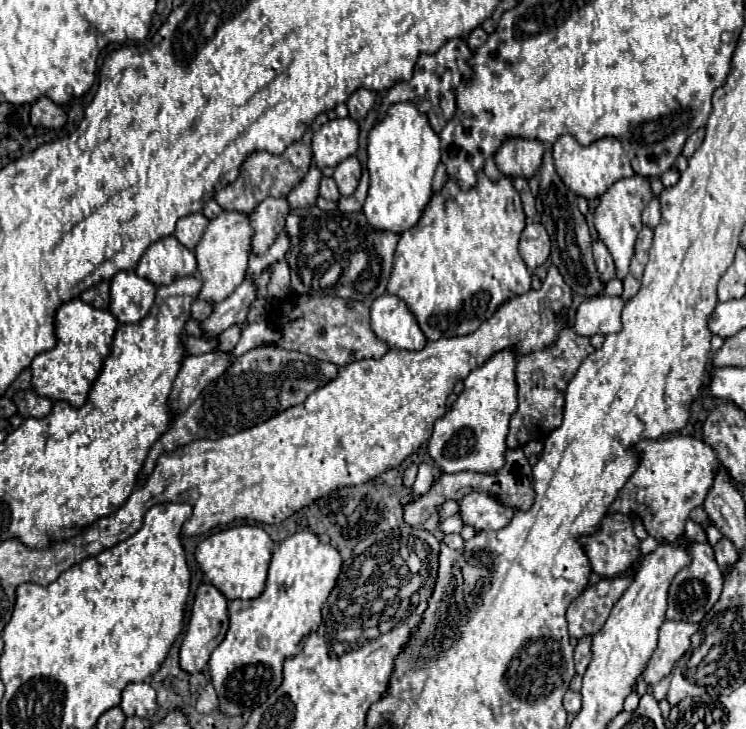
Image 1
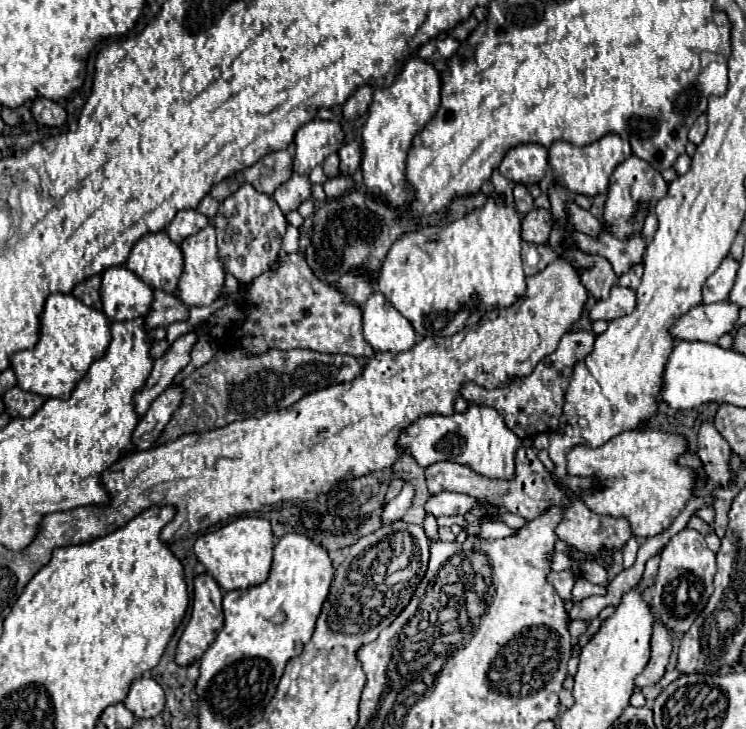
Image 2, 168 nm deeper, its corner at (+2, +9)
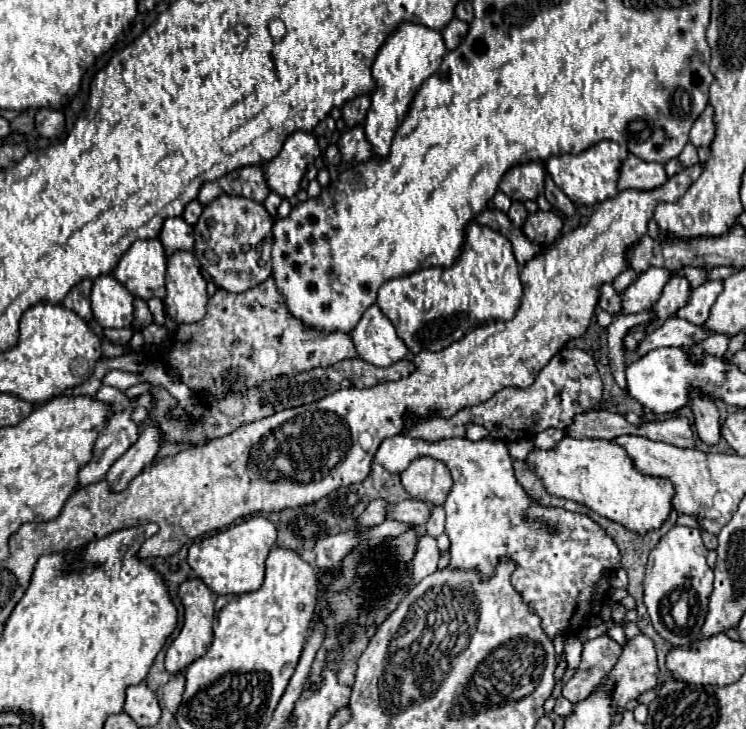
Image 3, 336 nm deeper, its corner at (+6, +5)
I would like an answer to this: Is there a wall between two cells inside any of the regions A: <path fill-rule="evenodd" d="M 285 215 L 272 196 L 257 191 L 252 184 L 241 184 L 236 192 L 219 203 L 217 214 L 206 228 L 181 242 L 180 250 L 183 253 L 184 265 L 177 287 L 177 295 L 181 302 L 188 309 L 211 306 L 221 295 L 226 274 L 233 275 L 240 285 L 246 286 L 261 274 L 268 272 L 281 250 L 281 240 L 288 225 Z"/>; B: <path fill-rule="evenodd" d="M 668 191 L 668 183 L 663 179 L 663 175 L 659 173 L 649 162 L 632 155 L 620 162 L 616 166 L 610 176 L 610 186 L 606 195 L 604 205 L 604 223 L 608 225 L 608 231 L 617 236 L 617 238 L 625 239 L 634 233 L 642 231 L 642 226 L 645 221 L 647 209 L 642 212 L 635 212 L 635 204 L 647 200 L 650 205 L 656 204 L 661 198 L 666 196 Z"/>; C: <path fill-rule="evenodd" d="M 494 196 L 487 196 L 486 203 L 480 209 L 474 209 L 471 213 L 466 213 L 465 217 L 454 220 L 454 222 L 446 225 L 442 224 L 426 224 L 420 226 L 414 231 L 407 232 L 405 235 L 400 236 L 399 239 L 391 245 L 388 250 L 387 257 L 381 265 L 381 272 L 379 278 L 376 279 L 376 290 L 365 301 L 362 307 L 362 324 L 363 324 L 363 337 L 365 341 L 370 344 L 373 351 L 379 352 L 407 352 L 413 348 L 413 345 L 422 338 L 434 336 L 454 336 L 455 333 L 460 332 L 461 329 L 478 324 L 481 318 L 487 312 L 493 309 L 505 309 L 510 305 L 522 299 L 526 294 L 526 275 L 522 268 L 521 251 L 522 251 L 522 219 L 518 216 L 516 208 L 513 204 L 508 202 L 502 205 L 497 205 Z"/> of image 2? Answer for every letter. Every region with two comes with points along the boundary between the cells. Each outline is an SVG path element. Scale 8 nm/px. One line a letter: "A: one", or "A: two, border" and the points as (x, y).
A: two, border (212, 222), (215, 231), (216, 255), (226, 273)
B: one
C: two, border (376, 290), (408, 321), (419, 337)

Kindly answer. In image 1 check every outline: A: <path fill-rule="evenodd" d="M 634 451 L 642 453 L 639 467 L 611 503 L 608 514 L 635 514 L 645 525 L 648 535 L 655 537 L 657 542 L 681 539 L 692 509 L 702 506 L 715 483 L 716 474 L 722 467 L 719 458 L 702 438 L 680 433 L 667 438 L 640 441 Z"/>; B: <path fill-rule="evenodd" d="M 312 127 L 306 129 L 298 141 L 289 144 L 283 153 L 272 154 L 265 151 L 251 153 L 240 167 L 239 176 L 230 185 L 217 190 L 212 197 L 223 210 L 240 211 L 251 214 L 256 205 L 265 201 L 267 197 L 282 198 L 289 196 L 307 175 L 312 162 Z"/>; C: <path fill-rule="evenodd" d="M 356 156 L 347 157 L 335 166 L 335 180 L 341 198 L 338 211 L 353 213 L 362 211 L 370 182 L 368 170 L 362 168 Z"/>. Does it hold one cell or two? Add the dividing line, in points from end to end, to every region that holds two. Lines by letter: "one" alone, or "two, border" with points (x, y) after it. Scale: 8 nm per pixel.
A: one
B: one
C: two, border (362, 168), (356, 189), (348, 196), (341, 197)

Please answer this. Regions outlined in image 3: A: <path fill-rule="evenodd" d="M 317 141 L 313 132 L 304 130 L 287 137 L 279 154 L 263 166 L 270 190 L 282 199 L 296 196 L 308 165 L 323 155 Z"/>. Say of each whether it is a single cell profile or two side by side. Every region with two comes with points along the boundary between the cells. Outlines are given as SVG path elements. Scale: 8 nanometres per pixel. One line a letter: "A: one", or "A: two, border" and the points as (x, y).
A: one

